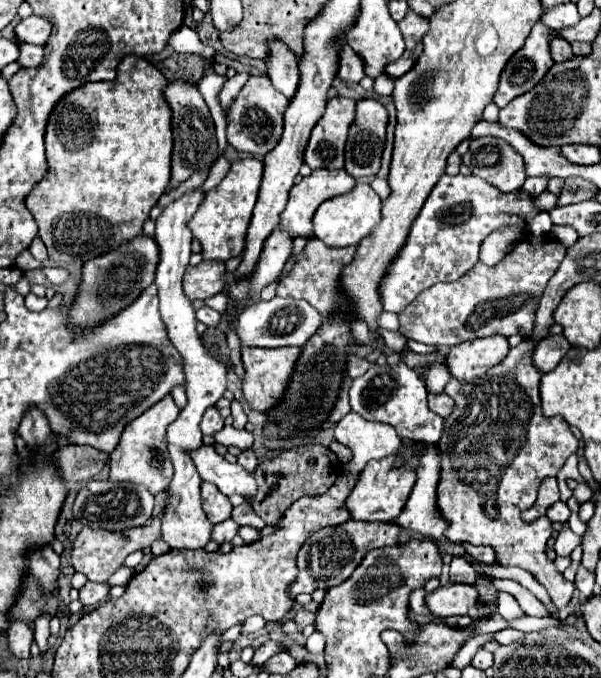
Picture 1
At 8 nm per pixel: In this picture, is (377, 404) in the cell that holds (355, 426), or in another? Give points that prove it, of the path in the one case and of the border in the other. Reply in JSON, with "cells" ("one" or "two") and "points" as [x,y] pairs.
{"cells":"two","points":[[352,410],[367,421],[380,421],[381,423],[392,425],[397,435],[404,442]]}

